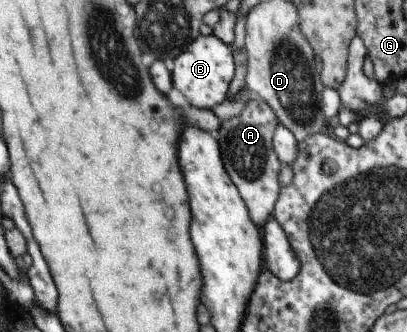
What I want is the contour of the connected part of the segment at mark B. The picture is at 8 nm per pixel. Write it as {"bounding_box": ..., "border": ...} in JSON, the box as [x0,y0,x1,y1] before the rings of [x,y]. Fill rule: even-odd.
{"bounding_box":[172,33,236,110],"border":[[[213,33],[207,36],[200,34],[179,56],[174,58],[172,82],[189,104],[212,110],[214,106],[228,98],[235,74],[236,61],[233,45],[225,44]]]}

